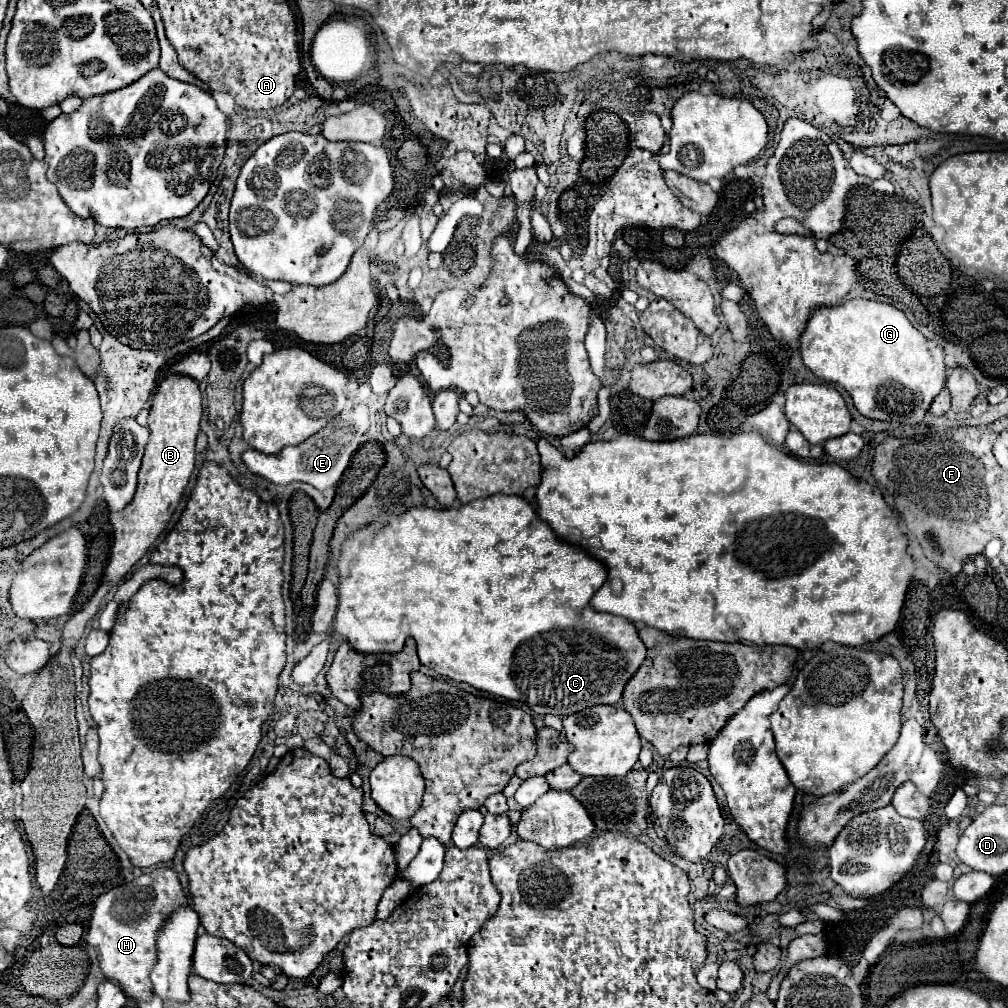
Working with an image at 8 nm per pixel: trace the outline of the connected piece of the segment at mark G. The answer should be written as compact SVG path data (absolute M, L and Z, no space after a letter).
M846 300L832 308L820 308L812 314L800 338L800 352L804 364L822 380L842 386L854 400L856 410L872 420L902 422L904 426L918 426L932 400L944 390L946 364L944 350L924 338L898 308L874 300Z

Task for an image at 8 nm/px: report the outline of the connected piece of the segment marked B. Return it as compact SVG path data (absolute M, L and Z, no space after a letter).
M166 376L156 388L154 402L150 408L150 440L142 458L142 472L138 474L136 494L128 508L112 512L110 524L114 528L114 542L110 552L110 564L102 578L102 586L116 586L132 570L132 566L148 552L148 548L160 536L172 512L176 510L194 470L194 444L200 432L200 416L202 394L198 382L192 382L186 376Z

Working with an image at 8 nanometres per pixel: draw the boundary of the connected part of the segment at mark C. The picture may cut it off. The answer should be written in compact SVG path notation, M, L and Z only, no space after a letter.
M494 494L490 498L480 498L468 504L462 504L460 508L448 508L448 510L432 510L432 508L410 508L404 516L394 516L386 524L382 524L376 532L368 530L362 534L362 546L348 546L342 550L338 572L340 572L340 606L334 620L334 630L340 634L346 642L350 642L358 652L372 654L372 652L398 652L402 650L408 636L412 636L418 644L418 658L424 666L432 668L444 678L466 682L478 690L516 700L526 702L532 712L546 716L556 714L560 718L576 714L580 710L598 706L598 704L618 704L624 692L626 682L638 672L640 664L646 658L646 646L638 636L636 626L614 614L600 614L596 616L596 610L590 606L590 598L594 592L606 582L608 570L604 562L590 556L582 546L568 544L560 540L554 530L544 522L538 512L520 496L506 496L506 494Z

